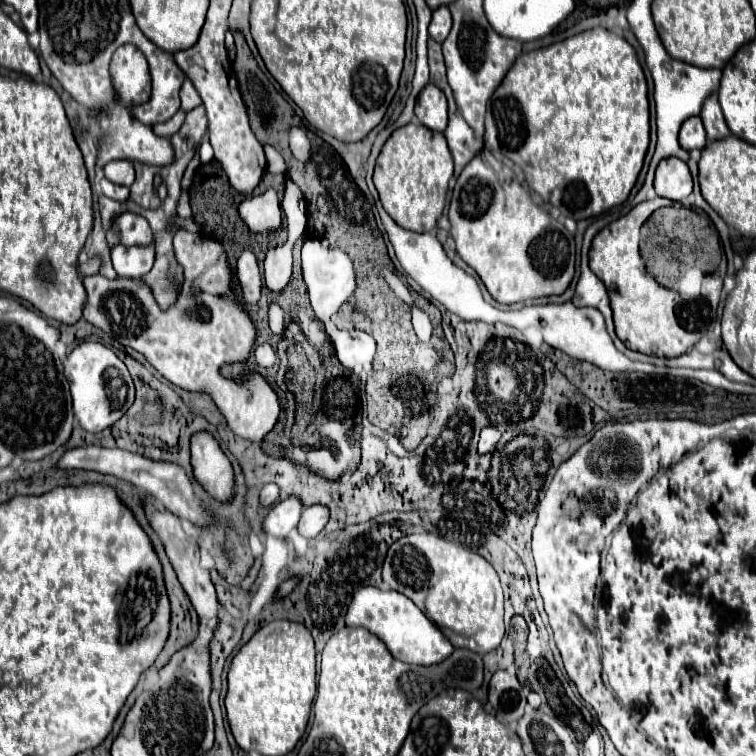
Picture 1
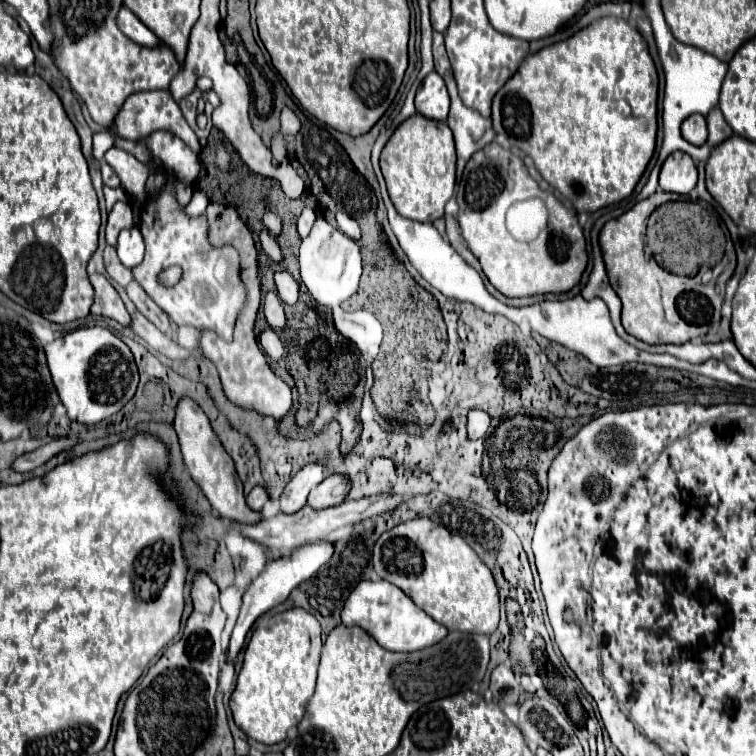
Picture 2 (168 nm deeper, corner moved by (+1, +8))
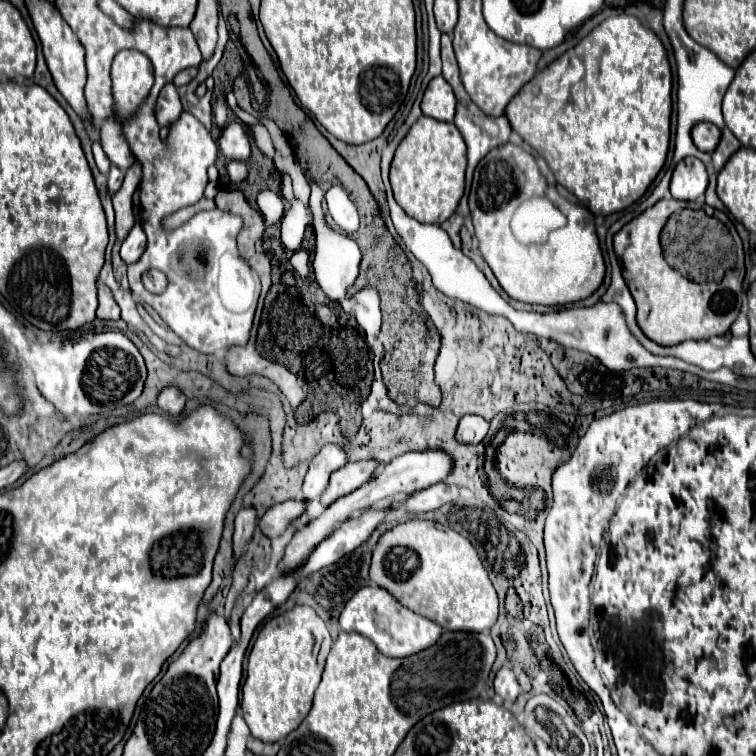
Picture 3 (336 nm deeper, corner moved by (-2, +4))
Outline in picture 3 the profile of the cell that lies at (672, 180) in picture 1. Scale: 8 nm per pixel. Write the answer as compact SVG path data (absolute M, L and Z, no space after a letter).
M684 158L672 174L670 192L676 200L696 200L700 194L706 192L706 186L706 166L698 158Z

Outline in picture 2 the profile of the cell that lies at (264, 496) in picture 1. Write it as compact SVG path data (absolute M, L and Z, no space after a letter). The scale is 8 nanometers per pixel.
M255 486L255 488L249 492L249 496L247 496L247 504L249 504L251 510L261 510L267 500L269 500L269 492L267 492L267 488L263 488L263 486Z

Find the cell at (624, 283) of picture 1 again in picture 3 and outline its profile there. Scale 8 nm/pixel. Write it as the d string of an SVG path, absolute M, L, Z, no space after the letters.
M660 200L614 236L614 250L624 266L624 280L638 306L638 324L644 334L660 346L674 346L684 340L706 340L730 330L740 312L744 268L728 272L720 284L696 284L668 266L662 256L660 232L682 202Z

